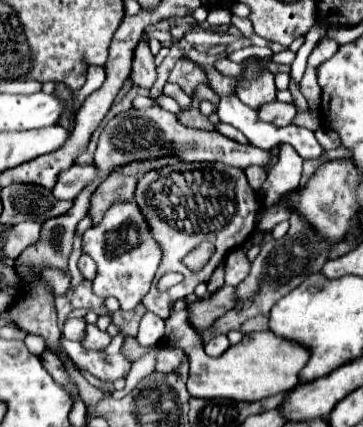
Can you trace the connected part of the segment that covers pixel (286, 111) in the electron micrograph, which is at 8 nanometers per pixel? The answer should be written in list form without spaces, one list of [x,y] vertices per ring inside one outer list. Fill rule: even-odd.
[[[271,102],[271,104],[261,106],[257,110],[257,114],[259,114],[259,120],[263,120],[263,122],[271,122],[275,126],[289,126],[289,124],[293,124],[293,118],[295,118],[297,110],[295,110],[293,104]]]

